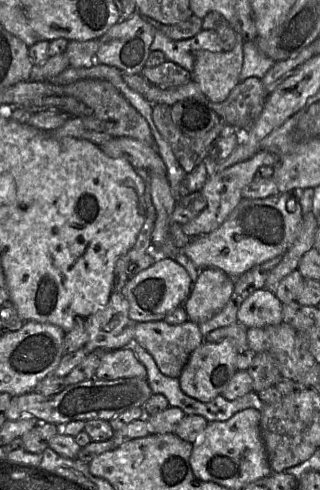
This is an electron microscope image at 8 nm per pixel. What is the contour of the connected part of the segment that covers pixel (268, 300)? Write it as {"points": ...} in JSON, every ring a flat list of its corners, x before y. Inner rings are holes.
{"points":[[262,288,254,291,241,304,237,321,247,328,261,328,283,322,283,304,272,290]]}

